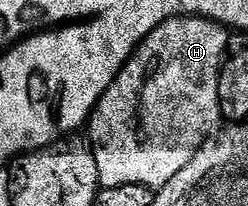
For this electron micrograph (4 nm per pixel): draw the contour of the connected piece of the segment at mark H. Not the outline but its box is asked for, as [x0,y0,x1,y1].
[88,16,228,190]

